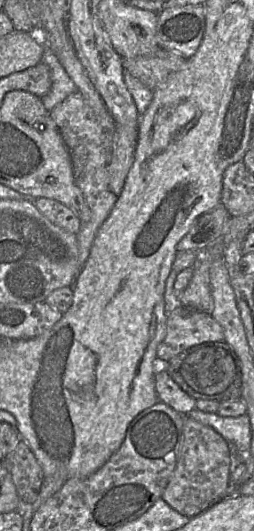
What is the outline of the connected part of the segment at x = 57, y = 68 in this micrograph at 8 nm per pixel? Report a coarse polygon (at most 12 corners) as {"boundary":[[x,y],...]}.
{"boundary":[[33,32],[45,48],[41,63],[49,67],[52,84],[41,98],[50,111],[77,88],[56,55],[48,49],[45,33]]}

